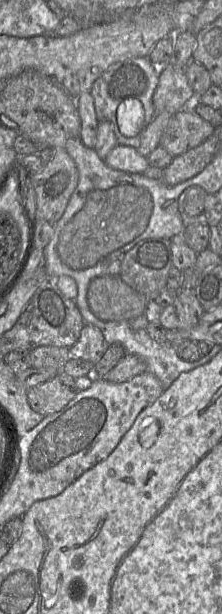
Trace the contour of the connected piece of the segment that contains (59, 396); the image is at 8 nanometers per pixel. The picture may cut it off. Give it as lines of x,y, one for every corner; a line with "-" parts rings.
60,372
54,378
27,391
30,407
48,416
61,411
78,393
75,379

